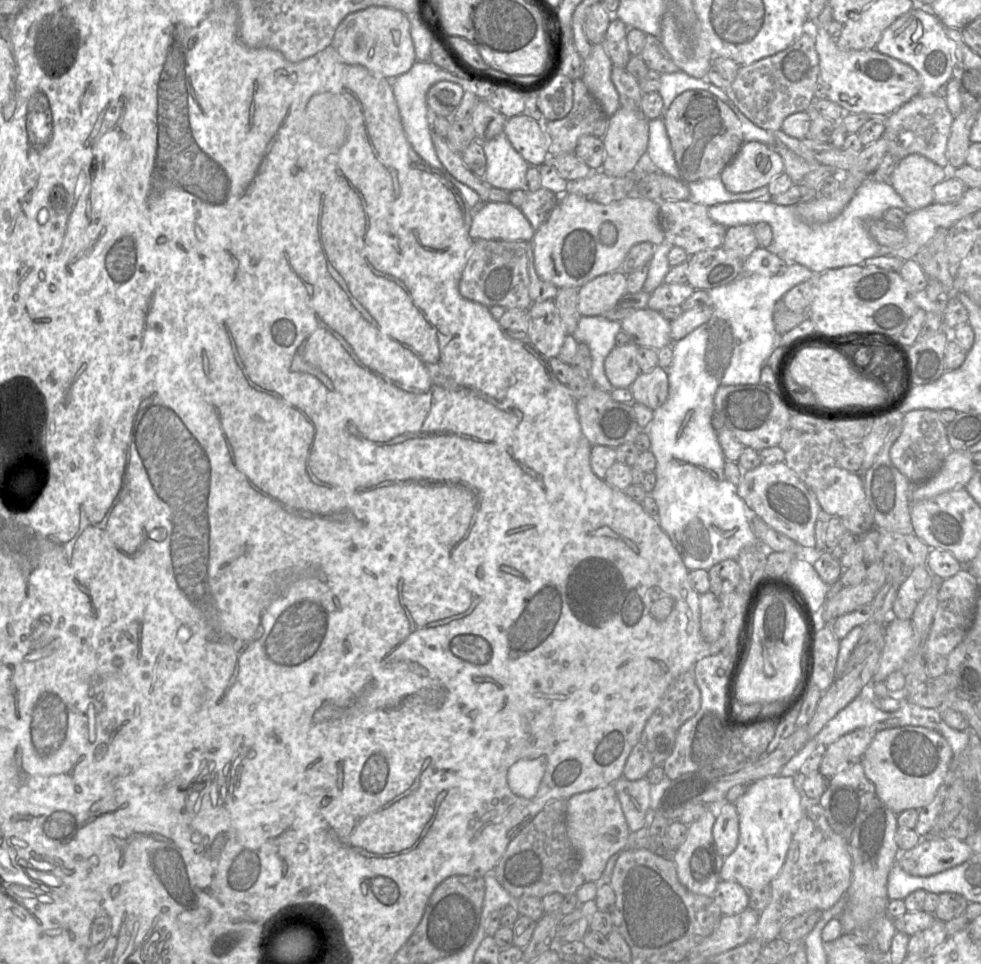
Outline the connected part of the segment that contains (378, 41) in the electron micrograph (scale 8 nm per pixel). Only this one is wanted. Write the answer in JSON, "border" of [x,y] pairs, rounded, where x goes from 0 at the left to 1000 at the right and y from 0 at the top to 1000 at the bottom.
{"border":[[[378,6],[354,16],[343,30],[338,49],[353,65],[370,68],[393,82],[404,82],[416,75],[425,64],[417,19],[409,11],[401,8]]]}

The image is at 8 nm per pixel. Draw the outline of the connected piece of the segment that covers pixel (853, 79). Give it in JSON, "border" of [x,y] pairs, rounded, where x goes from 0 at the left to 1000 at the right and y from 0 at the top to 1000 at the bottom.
{"border":[[[823,19],[822,32],[830,38],[835,58],[836,83],[840,85],[842,100],[863,117],[886,117],[890,121],[904,121],[937,98],[939,81],[928,67],[899,56],[894,51],[856,51],[852,40],[843,33],[834,19],[826,22]]]}

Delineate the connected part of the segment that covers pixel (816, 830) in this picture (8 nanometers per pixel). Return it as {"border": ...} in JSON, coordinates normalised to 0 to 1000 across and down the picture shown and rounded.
{"border":[[[834,831],[821,838],[819,846],[807,868],[799,896],[786,914],[787,930],[782,941],[775,946],[768,973],[781,979],[794,971],[796,963],[807,952],[826,944],[841,945],[849,941],[855,934],[861,933],[869,911],[869,890],[864,871],[853,865],[845,856],[841,841]]]}

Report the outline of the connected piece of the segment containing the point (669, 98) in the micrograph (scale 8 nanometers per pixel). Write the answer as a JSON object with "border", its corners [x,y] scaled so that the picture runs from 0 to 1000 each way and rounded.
{"border":[[[692,73],[687,76],[674,77],[673,90],[671,96],[676,104],[676,118],[680,116],[686,104],[694,96],[700,93],[721,93],[731,100],[745,114],[750,117],[749,114],[753,114],[751,110],[747,109],[742,103],[739,92],[733,91],[723,85],[701,78],[700,76]]]}

